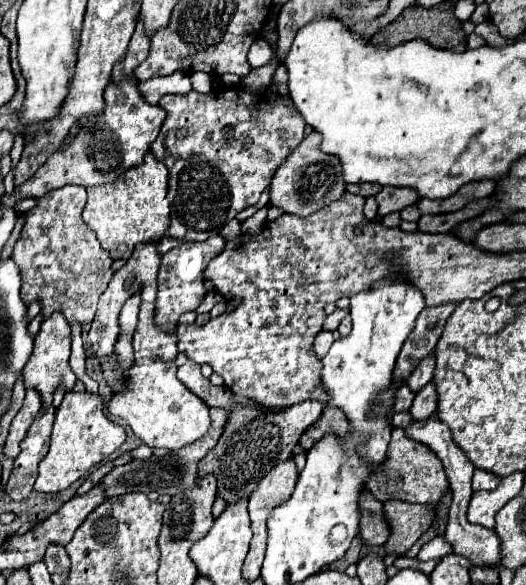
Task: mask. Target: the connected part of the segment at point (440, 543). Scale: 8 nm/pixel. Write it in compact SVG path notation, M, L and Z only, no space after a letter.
M438 535L438 537L434 537L432 541L428 541L422 549L420 549L420 553L418 553L418 559L420 561L428 561L428 559L440 559L440 557L444 557L444 555L450 555L450 553L454 553L454 547L452 547L452 543L448 543L442 535Z

